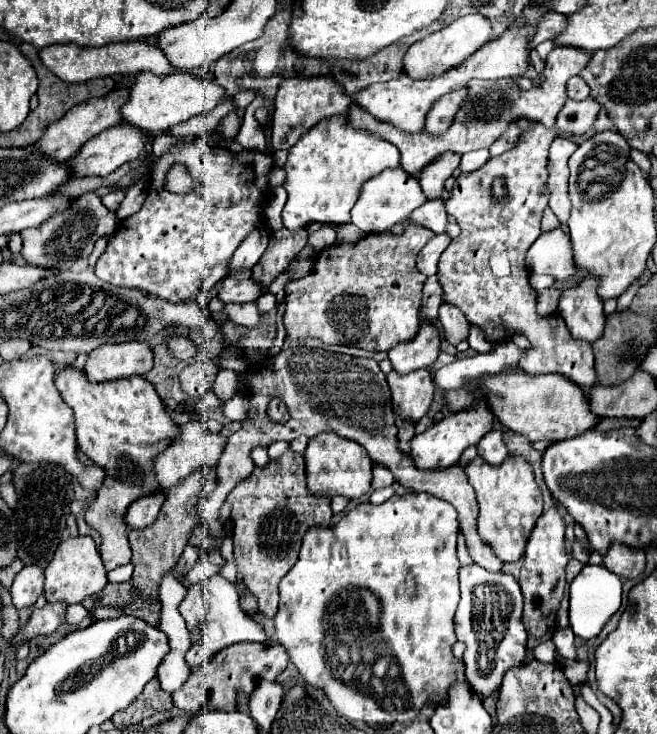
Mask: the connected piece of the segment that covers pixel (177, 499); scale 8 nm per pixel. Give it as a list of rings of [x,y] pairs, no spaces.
[[[215,469],[211,471],[193,471],[193,475],[189,475],[187,479],[183,479],[183,483],[177,483],[177,487],[169,489],[167,501],[163,503],[163,511],[157,519],[157,523],[145,527],[145,529],[133,529],[129,531],[129,543],[133,549],[133,585],[137,587],[141,601],[133,603],[125,609],[117,609],[117,607],[97,607],[95,611],[91,611],[91,615],[95,619],[107,619],[107,617],[119,617],[121,613],[131,613],[135,617],[141,617],[143,621],[149,621],[153,625],[159,623],[159,613],[161,607],[159,603],[151,603],[151,597],[159,597],[157,589],[159,589],[159,581],[165,575],[165,569],[169,569],[181,555],[183,547],[189,543],[189,535],[193,533],[193,527],[199,525],[199,495],[201,489],[213,489],[217,485],[217,473]]]

